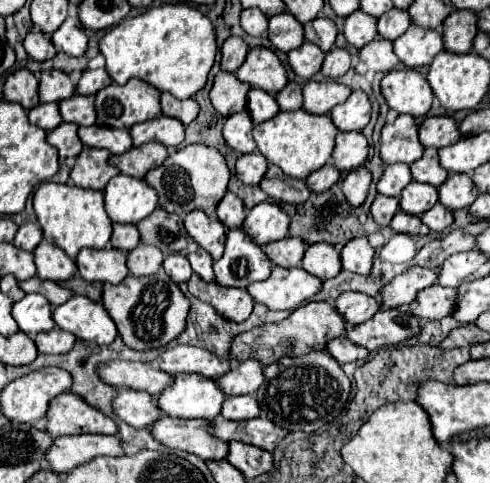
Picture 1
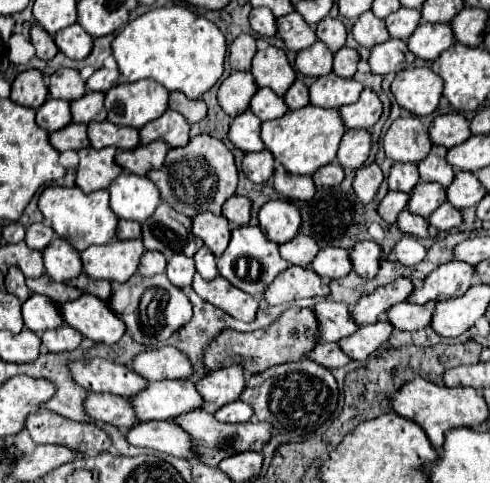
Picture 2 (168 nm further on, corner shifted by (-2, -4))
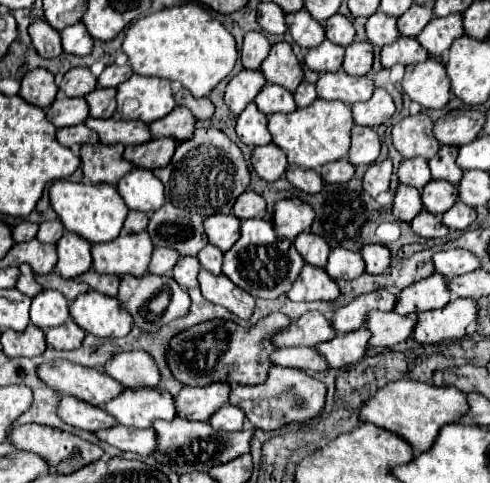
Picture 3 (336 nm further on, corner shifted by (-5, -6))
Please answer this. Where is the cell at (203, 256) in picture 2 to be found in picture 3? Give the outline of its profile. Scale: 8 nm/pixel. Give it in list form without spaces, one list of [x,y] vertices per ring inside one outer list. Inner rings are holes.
[[[206,244],[200,252],[198,252],[198,260],[202,264],[202,268],[210,270],[212,274],[218,274],[222,268],[222,252],[214,246],[214,244]]]

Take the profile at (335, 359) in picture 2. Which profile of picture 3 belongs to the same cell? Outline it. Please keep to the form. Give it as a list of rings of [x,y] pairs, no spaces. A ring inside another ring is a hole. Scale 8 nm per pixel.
[[[280,348],[274,354],[270,354],[272,366],[284,366],[284,368],[298,368],[308,374],[328,370],[326,362],[314,354],[312,348]]]

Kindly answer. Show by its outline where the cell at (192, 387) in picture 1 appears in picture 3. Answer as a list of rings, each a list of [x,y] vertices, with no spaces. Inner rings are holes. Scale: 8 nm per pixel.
[[[138,388],[124,390],[116,398],[104,404],[104,410],[116,418],[122,426],[134,428],[150,428],[154,420],[172,420],[174,398],[168,392],[160,392],[158,388]]]

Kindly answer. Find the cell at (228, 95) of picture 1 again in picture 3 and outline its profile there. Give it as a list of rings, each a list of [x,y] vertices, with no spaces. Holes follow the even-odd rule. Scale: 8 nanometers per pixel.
[[[242,70],[226,86],[226,104],[234,114],[240,114],[262,90],[266,78],[260,70]]]

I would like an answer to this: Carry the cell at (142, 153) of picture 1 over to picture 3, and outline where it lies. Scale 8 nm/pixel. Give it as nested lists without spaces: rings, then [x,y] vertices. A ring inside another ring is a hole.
[[[156,138],[138,146],[126,146],[124,156],[138,168],[156,170],[166,166],[174,156],[176,140],[174,138]]]

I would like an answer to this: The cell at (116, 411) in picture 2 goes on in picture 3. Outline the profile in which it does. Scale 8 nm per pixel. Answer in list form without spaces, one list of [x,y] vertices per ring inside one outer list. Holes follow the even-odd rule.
[[[62,396],[58,402],[58,416],[62,422],[66,422],[72,428],[80,430],[102,430],[114,426],[114,418],[110,418],[104,410],[96,406],[86,406],[86,402],[78,402],[78,398]]]

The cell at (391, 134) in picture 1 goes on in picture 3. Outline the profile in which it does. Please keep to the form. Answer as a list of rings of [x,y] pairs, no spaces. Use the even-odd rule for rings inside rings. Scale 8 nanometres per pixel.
[[[420,112],[416,116],[406,116],[392,128],[392,144],[404,158],[434,158],[440,150],[440,142],[432,134],[432,120],[428,114]]]

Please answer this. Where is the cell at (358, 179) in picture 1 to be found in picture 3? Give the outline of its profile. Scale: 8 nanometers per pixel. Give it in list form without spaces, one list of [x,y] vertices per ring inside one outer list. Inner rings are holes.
[[[386,158],[384,162],[370,164],[366,174],[364,174],[364,190],[376,198],[380,192],[386,192],[390,186],[390,176],[392,176],[392,160]]]

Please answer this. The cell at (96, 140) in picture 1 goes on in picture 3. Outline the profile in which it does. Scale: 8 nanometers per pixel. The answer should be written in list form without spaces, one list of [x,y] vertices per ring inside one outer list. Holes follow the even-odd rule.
[[[88,118],[86,126],[96,130],[102,144],[116,144],[122,142],[126,146],[130,144],[142,144],[150,140],[150,128],[144,122],[138,120],[114,120],[114,118]]]

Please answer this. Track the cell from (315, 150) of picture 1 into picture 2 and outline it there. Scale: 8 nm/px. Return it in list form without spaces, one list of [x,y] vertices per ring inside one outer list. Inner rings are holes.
[[[311,104],[299,110],[289,110],[285,116],[261,124],[261,140],[265,148],[287,172],[301,176],[311,176],[321,166],[335,160],[343,132],[345,126],[337,110],[325,110]]]

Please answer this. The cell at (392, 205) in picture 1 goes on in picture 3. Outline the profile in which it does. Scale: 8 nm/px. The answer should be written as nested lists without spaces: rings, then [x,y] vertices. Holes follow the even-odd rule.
[[[400,184],[398,190],[396,190],[396,198],[394,198],[394,216],[398,220],[404,220],[404,222],[410,222],[416,214],[420,214],[420,210],[424,208],[422,200],[420,200],[420,192],[412,186],[406,186],[406,184]]]

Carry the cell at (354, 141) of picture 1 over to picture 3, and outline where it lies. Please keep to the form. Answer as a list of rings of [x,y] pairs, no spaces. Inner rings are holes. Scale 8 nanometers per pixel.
[[[354,126],[352,130],[352,146],[348,160],[354,166],[360,164],[374,164],[380,154],[380,140],[378,134],[368,126]]]

